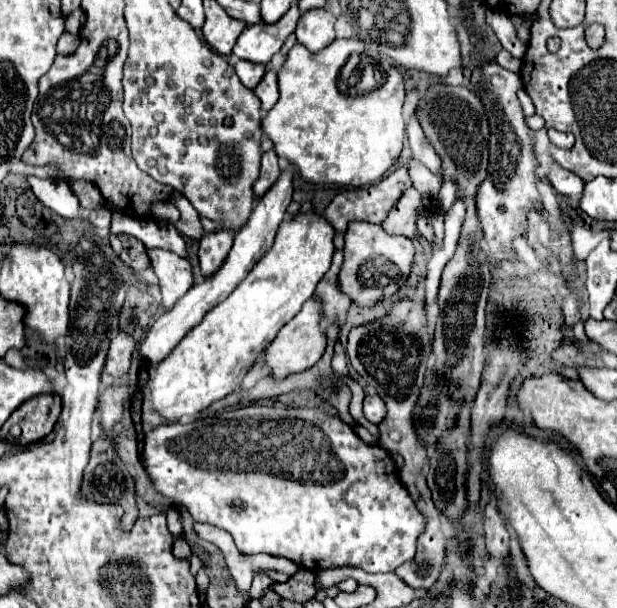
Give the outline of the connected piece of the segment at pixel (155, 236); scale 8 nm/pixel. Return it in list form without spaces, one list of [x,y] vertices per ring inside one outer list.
[[[122,212],[112,214],[110,224],[112,234],[130,234],[144,242],[144,246],[158,246],[170,252],[176,252],[182,258],[188,258],[186,242],[180,232],[162,220],[142,220],[134,216],[126,216]]]

